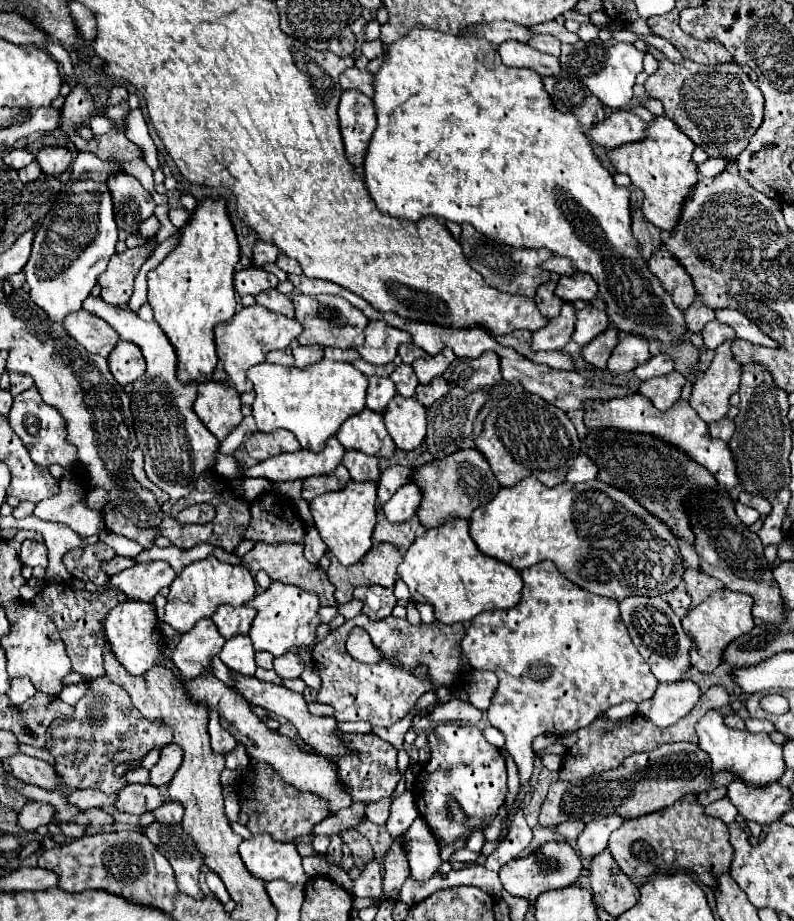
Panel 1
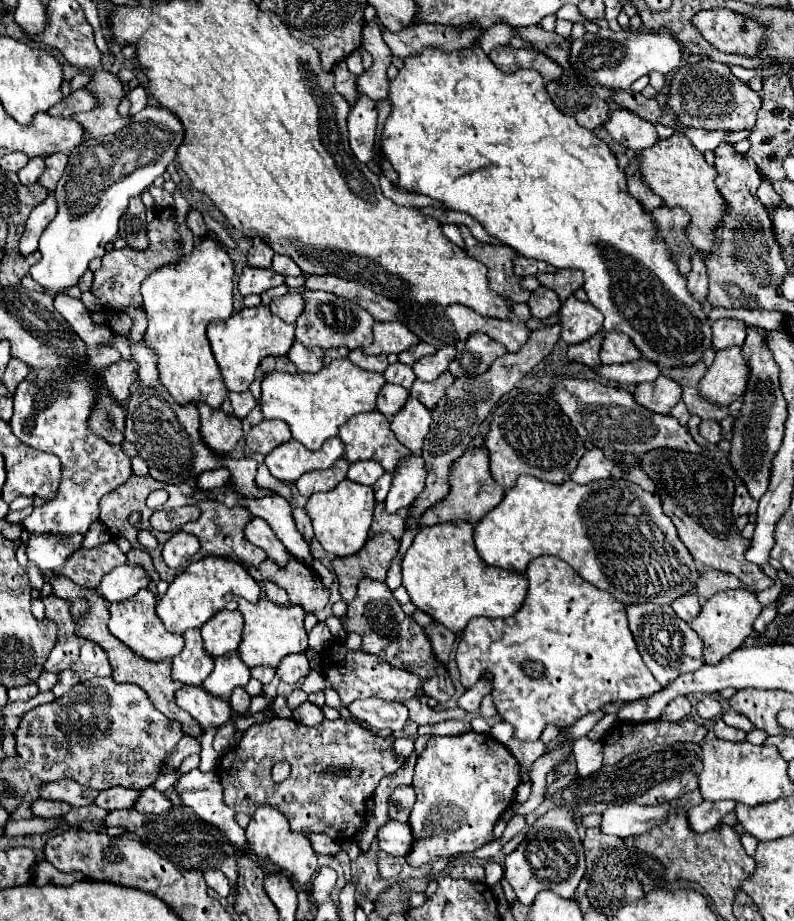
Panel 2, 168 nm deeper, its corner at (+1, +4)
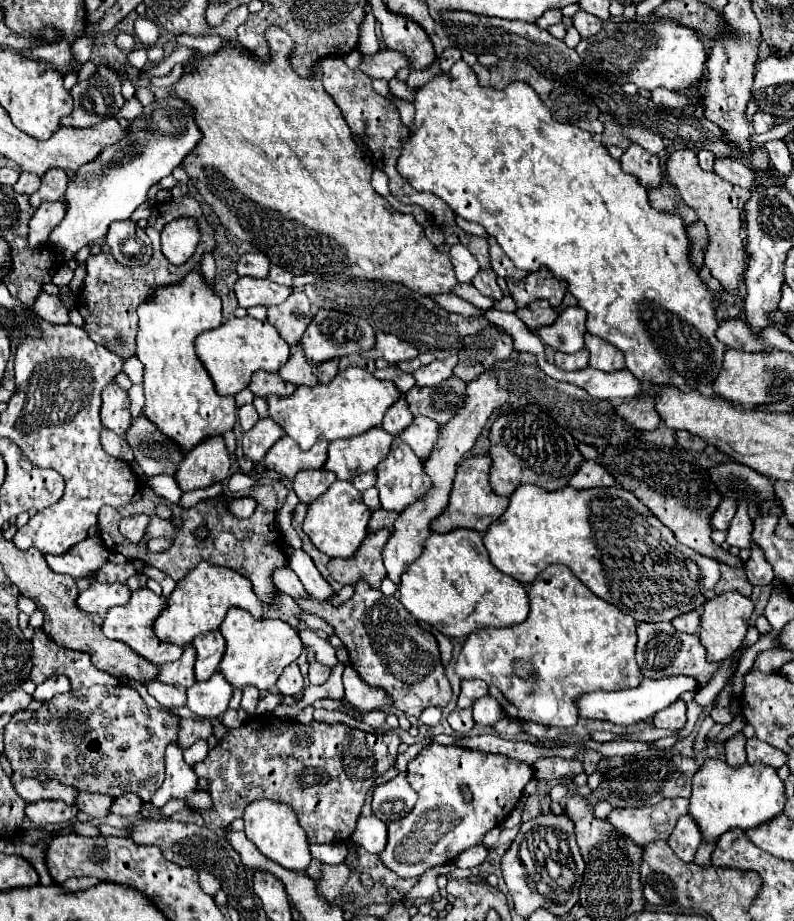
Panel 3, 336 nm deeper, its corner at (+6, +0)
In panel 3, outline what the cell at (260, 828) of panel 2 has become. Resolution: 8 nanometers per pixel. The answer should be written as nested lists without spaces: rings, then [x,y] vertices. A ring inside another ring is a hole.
[[[266,798],[250,802],[244,812],[244,834],[252,840],[254,846],[258,846],[258,850],[264,856],[270,856],[270,860],[278,862],[286,870],[304,872],[312,860],[306,832],[304,828],[300,828],[298,816],[288,804],[266,800]]]

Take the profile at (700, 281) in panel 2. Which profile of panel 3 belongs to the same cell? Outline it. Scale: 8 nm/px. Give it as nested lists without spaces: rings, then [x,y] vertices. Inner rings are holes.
[[[696,220],[694,224],[688,226],[688,236],[692,240],[692,250],[690,250],[690,260],[700,266],[704,264],[704,252],[706,252],[706,246],[708,246],[708,232],[706,232],[706,226],[700,224],[700,220]]]

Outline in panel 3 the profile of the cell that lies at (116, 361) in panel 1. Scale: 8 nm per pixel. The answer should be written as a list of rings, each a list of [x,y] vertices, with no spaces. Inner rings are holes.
[[[114,382],[108,384],[102,392],[100,418],[102,418],[102,426],[106,430],[112,430],[114,434],[118,434],[120,438],[124,438],[126,430],[132,424],[128,394],[122,388],[118,388]]]

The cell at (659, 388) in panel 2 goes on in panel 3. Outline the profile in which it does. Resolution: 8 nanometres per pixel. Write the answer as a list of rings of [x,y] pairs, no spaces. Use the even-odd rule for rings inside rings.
[[[634,398],[634,400],[626,400],[616,408],[618,416],[634,430],[646,432],[646,430],[654,430],[660,424],[660,416],[654,408],[654,400],[652,398]]]

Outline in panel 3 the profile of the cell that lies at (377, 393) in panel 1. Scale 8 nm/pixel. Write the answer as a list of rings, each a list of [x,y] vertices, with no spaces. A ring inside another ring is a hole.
[[[400,398],[384,416],[382,420],[382,428],[390,434],[390,436],[398,436],[402,430],[406,430],[412,424],[414,416],[408,410],[408,404],[404,398]]]

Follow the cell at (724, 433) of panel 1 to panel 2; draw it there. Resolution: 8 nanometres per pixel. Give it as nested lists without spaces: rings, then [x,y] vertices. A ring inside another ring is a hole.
[[[703,420],[699,424],[699,432],[711,444],[719,444],[723,440],[723,436],[721,436],[721,424],[717,420]]]

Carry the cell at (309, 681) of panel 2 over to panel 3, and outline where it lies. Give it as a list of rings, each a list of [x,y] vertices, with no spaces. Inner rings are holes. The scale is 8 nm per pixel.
[[[372,710],[372,712],[368,712],[366,716],[362,716],[362,720],[368,722],[370,728],[380,730],[380,728],[384,728],[384,724],[386,724],[386,714],[384,714],[382,710]]]

